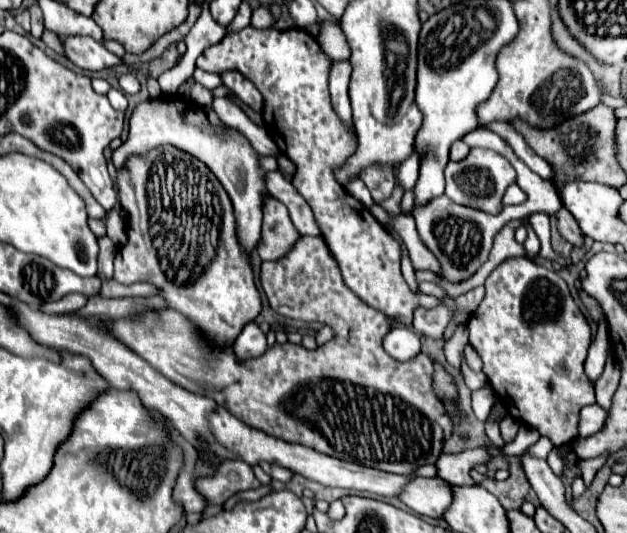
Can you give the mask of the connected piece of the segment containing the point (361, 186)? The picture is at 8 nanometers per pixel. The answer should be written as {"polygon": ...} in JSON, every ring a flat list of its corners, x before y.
{"polygon":[[357,175,347,183,347,187,345,187,345,189,347,189,355,199,368,209,374,204,369,189,365,187,365,183,363,183]]}

